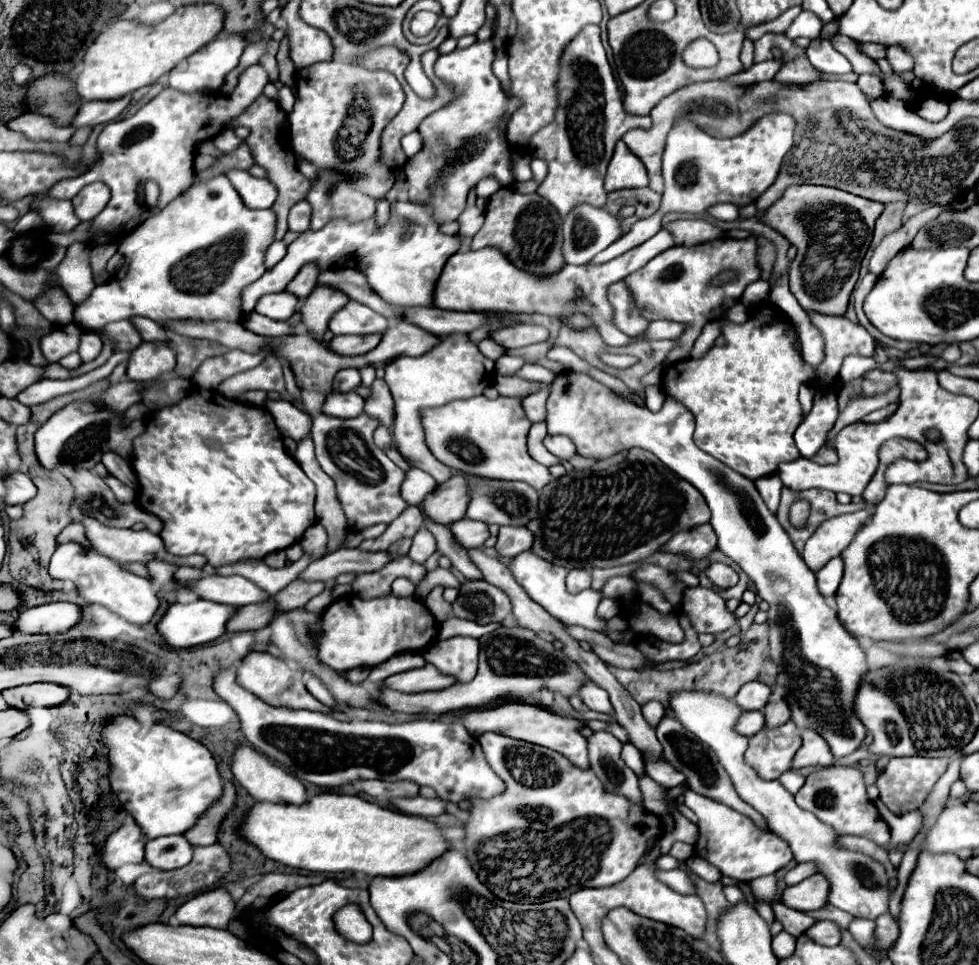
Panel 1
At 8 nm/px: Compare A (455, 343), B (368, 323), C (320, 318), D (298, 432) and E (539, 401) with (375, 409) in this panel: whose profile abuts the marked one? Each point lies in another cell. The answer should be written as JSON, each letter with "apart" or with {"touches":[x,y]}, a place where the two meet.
{"A":{"touches":[392,401]},"B":"apart","C":"apart","D":"apart","E":"apart"}

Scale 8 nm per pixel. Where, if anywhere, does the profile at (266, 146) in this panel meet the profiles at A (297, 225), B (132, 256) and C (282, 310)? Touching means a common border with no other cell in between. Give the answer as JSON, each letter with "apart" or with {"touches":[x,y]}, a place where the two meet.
{"A":{"touches":[288,212]},"B":{"touches":[275,222]},"C":"apart"}

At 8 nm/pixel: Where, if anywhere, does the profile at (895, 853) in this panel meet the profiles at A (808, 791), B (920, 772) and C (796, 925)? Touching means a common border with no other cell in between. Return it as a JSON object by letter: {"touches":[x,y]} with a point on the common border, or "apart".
{"A":{"touches":[885,822]},"B":{"touches":[894,812]},"C":"apart"}

